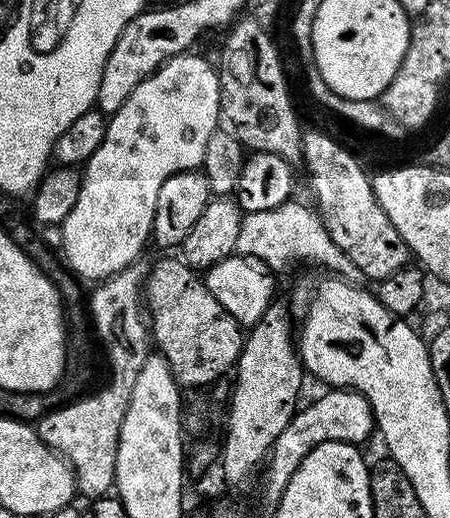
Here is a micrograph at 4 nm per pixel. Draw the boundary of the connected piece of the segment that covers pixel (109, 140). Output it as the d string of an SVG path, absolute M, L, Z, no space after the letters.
M184 54L182 56L174 56L169 58L159 69L149 78L145 78L137 85L129 94L129 98L125 98L125 102L121 106L121 110L110 113L107 121L107 129L105 130L104 141L101 142L95 153L88 158L85 167L82 169L80 182L80 194L77 196L76 205L73 210L64 218L61 225L63 231L63 252L65 264L68 269L76 277L84 276L90 282L102 282L109 276L115 276L123 268L128 268L131 264L136 263L140 259L139 256L146 246L147 240L152 239L151 227L153 226L153 214L157 210L157 193L161 191L161 185L165 183L165 178L169 178L178 172L193 172L202 165L205 158L205 146L209 146L209 138L213 138L213 134L221 124L221 109L219 107L219 73L216 65L211 64L203 56L195 56L196 54Z

